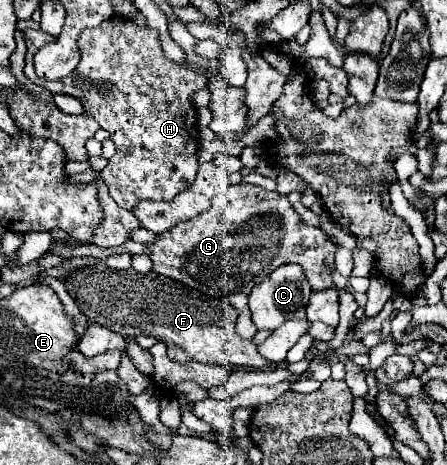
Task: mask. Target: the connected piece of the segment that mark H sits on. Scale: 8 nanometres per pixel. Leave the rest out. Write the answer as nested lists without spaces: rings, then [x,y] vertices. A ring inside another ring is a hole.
[[[113,16],[105,20],[97,28],[89,28],[79,34],[79,48],[81,48],[81,68],[73,70],[69,76],[57,82],[47,82],[37,76],[33,66],[35,52],[55,40],[53,36],[45,34],[43,30],[25,30],[27,42],[27,56],[25,56],[25,74],[35,84],[61,94],[77,96],[83,104],[85,112],[97,120],[97,124],[111,134],[111,140],[117,144],[117,154],[109,160],[109,164],[101,170],[101,176],[109,188],[109,196],[125,210],[133,210],[141,200],[155,200],[155,202],[169,202],[179,192],[187,190],[195,182],[195,174],[199,168],[199,122],[197,122],[197,108],[191,102],[193,92],[207,86],[207,78],[185,64],[177,64],[167,60],[159,32],[149,26],[139,26],[133,20]]]

